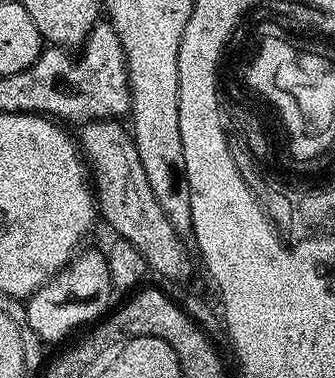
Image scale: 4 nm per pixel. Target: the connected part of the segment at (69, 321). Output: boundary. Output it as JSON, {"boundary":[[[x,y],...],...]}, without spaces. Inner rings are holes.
{"boundary":[[[86,249],[73,256],[60,272],[45,281],[33,295],[28,296],[26,317],[30,321],[30,329],[34,329],[34,333],[45,344],[63,344],[63,339],[71,331],[95,324],[109,310],[108,302],[112,298],[114,292],[107,256],[103,252]]]}

